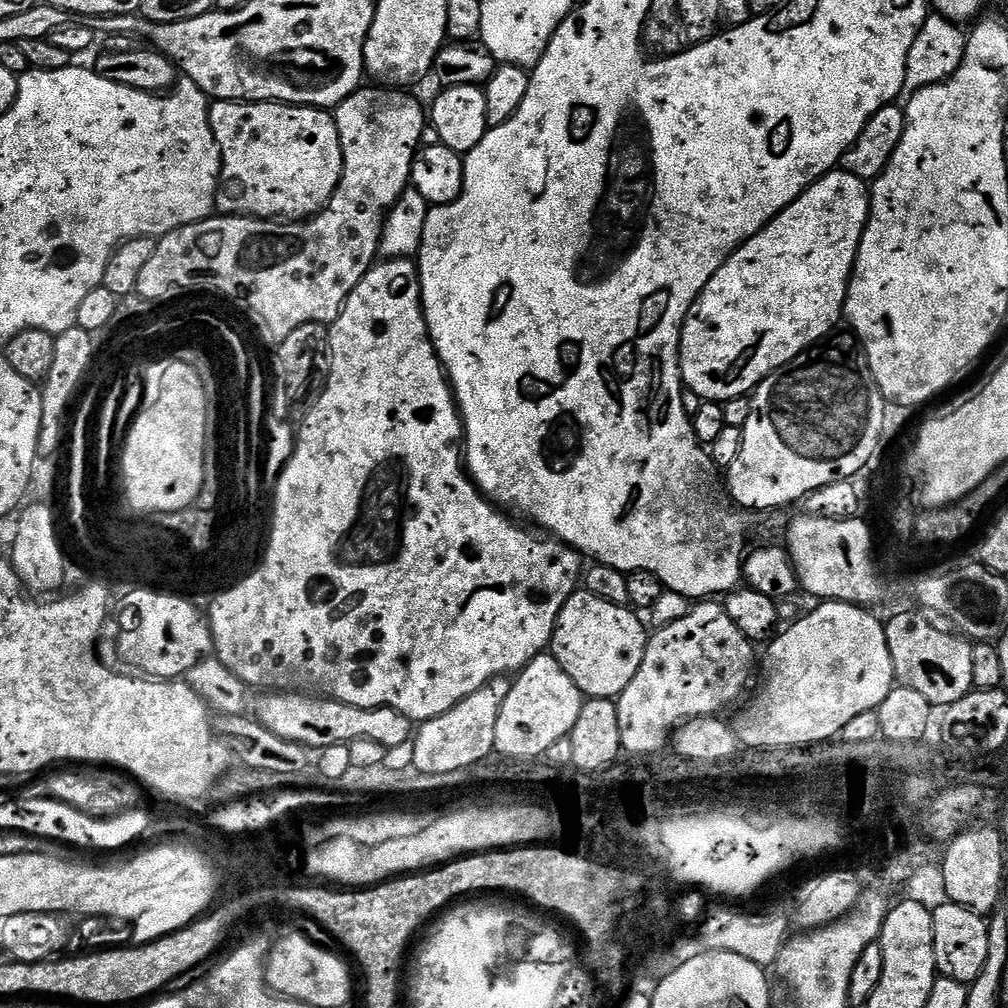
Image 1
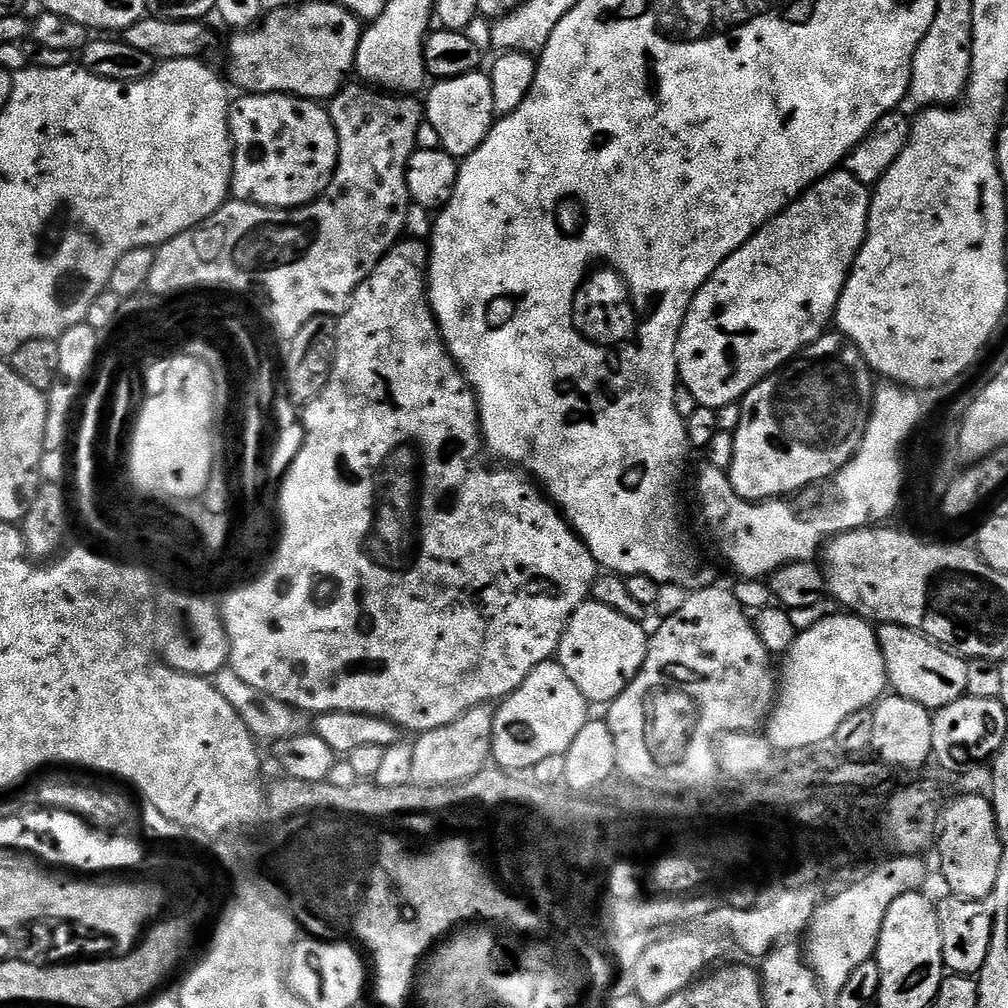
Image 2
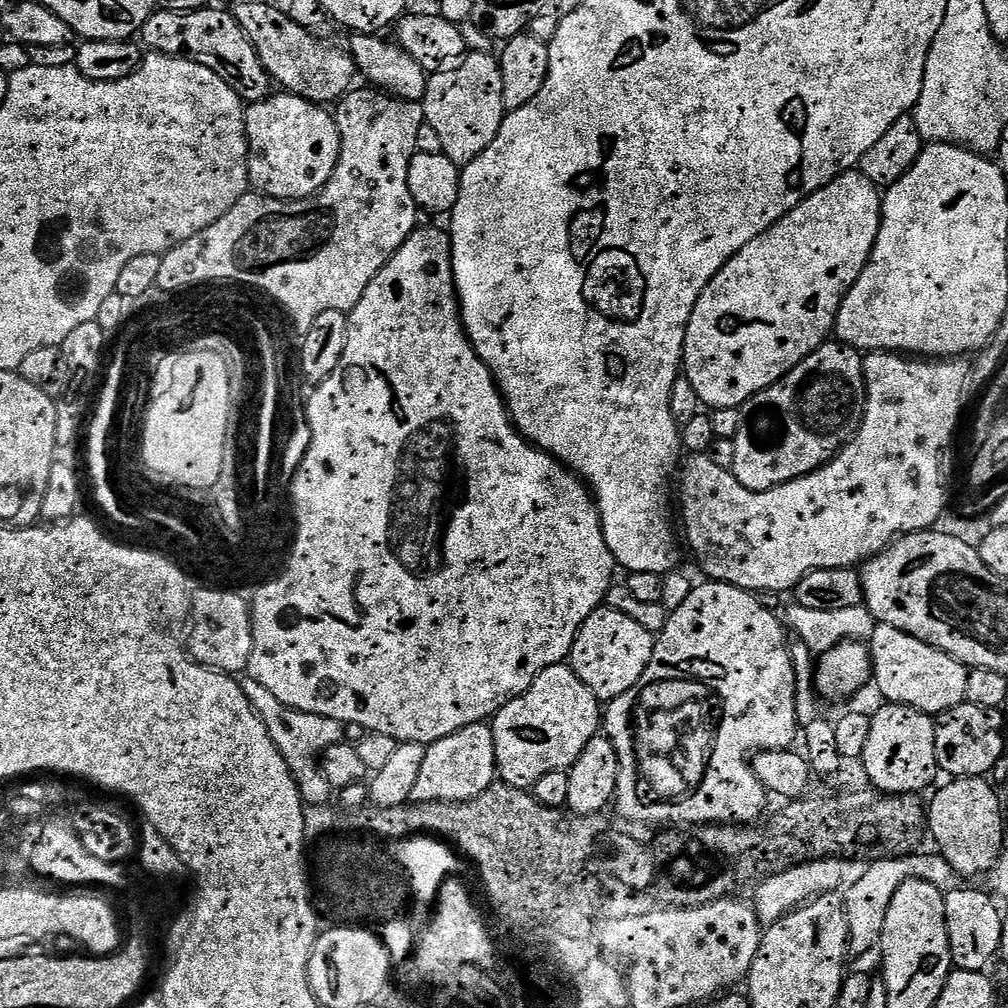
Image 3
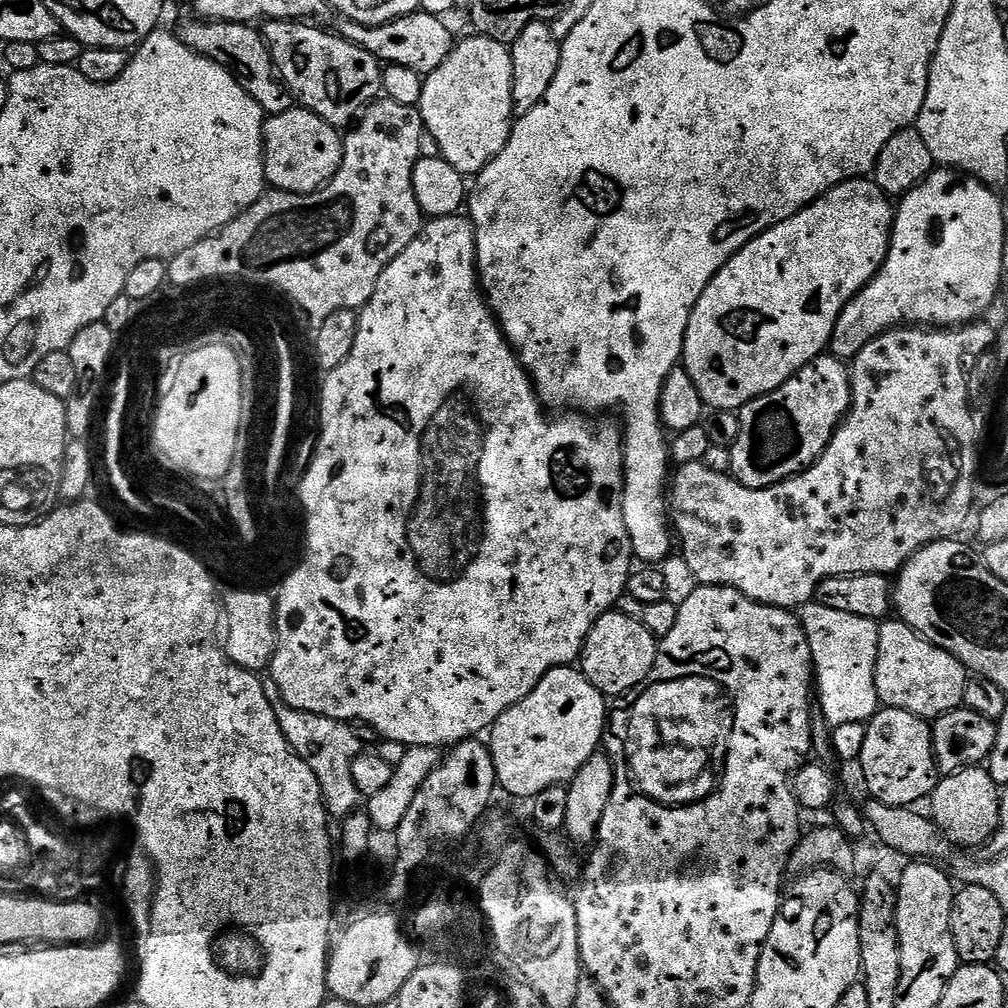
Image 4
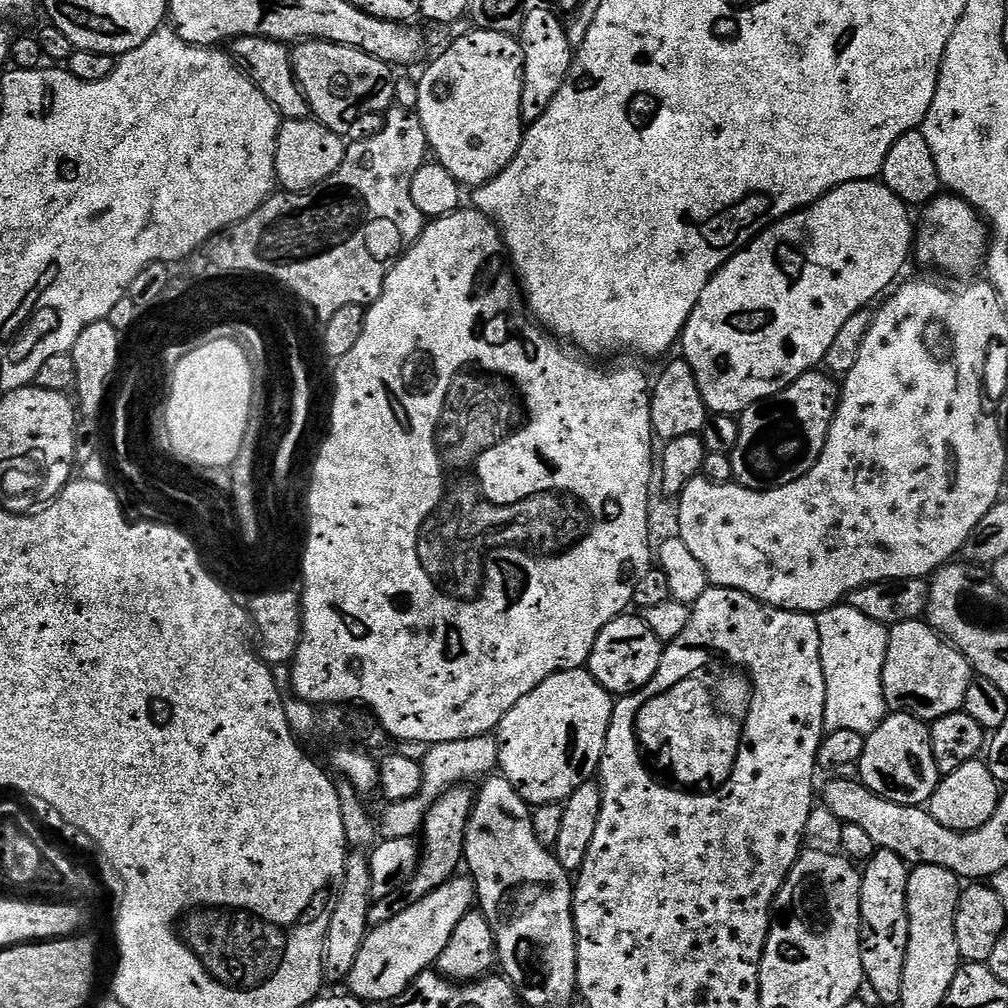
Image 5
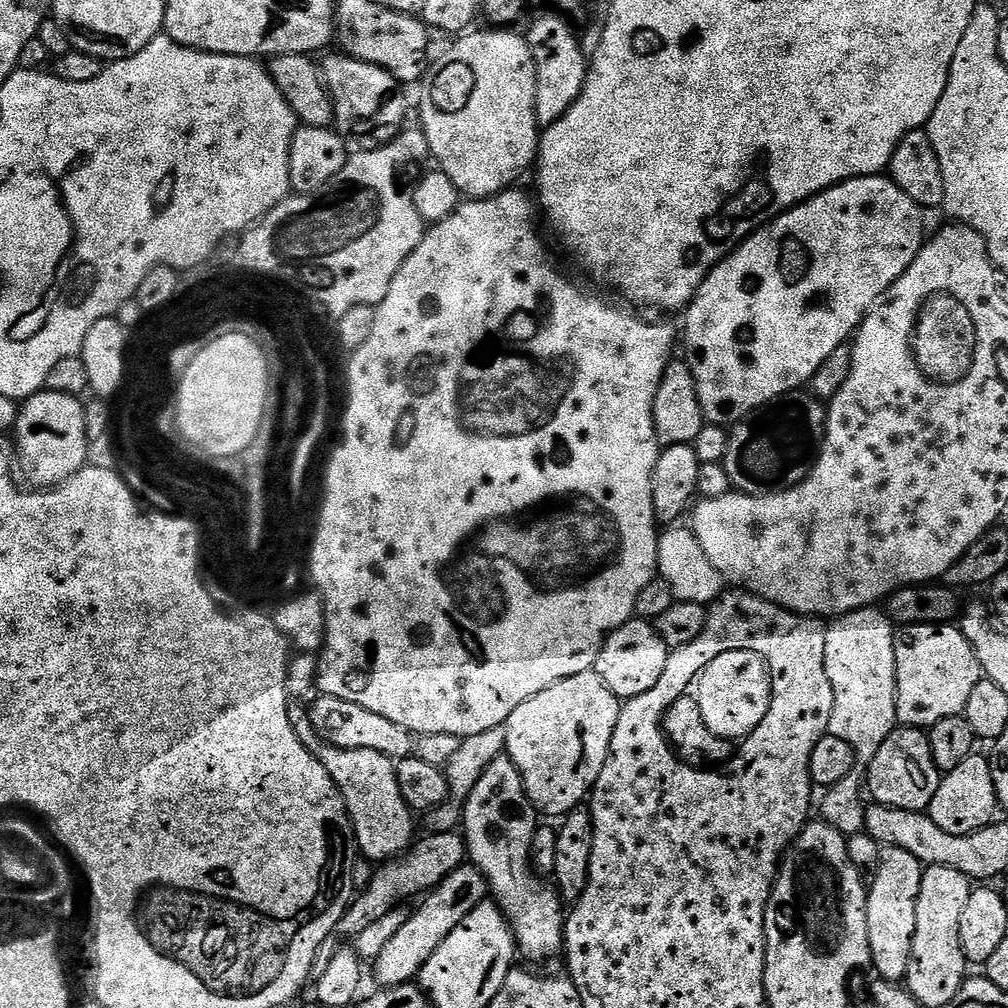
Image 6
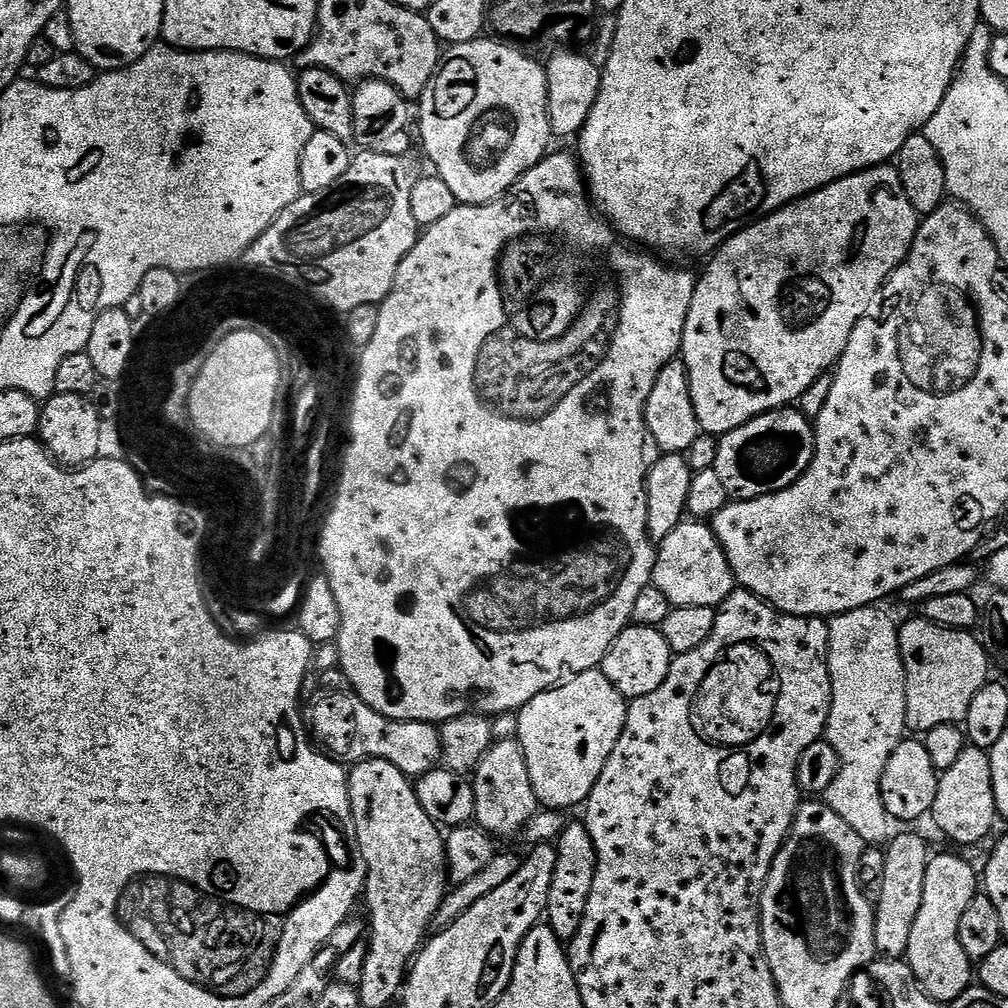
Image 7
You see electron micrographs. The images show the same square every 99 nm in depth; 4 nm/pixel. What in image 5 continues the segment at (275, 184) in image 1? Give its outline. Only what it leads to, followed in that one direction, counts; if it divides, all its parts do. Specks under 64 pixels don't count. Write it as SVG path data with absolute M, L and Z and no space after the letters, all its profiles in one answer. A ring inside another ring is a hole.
M315 118L284 120L276 147L276 178L279 187L286 192L309 192L316 188L323 180L330 178L330 174L340 169L345 147L345 137Z

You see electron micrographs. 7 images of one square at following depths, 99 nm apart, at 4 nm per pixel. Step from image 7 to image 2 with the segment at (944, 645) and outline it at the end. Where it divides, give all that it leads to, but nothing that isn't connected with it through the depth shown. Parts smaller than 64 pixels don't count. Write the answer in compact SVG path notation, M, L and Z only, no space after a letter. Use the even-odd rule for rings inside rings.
M880 624L878 635L884 665L888 671L888 684L895 695L910 698L910 702L918 702L929 710L950 706L950 702L965 695L968 665L965 657L942 644L937 644L935 640L929 640L913 628L903 628L897 624Z

